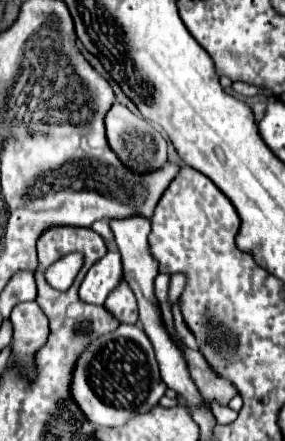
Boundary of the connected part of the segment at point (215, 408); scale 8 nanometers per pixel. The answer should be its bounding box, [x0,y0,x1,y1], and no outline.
[212,403,238,423]

